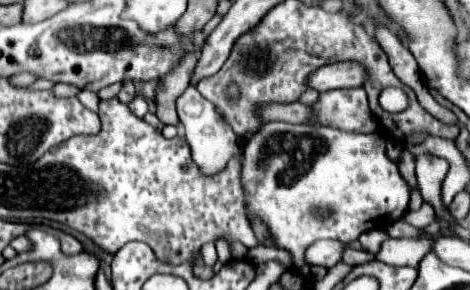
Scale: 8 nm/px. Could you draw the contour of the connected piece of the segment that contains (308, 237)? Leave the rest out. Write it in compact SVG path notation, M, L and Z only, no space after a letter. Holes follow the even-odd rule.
M268 122L260 134L256 134L244 148L244 168L242 184L246 192L246 206L250 214L262 218L274 238L278 248L292 254L294 266L306 266L304 252L310 244L322 238L342 240L346 244L358 240L362 232L382 228L386 230L398 218L408 212L410 188L398 172L398 166L388 160L384 150L386 140L378 134L346 132L332 126L310 126L310 124L288 124L288 122ZM326 206L332 210L330 218L318 220L316 208Z

